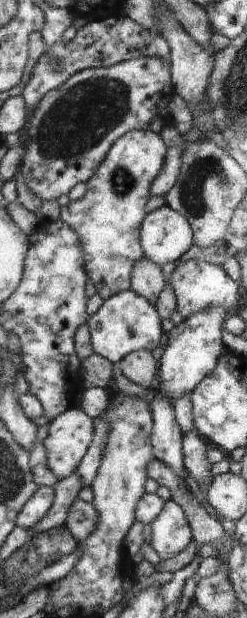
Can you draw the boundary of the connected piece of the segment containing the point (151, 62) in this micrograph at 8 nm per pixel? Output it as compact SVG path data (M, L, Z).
M139 57L110 67L86 68L72 74L56 89L46 92L32 113L26 155L20 164L24 183L42 201L68 195L82 181L87 182L106 157L113 143L130 130L161 133L172 124L169 102L176 92L171 82L170 65L158 57Z

